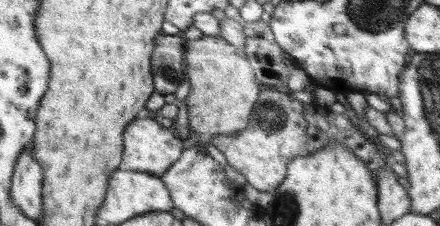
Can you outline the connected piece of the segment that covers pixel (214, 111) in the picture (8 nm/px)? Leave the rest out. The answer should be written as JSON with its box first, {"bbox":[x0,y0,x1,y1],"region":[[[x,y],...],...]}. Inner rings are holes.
{"bbox":[183,35,262,148],"region":[[[202,35],[200,39],[185,41],[185,73],[190,81],[190,94],[186,99],[188,121],[192,134],[183,140],[183,147],[198,144],[206,148],[212,136],[236,134],[246,128],[262,87],[243,49],[227,43],[222,37]]]}

